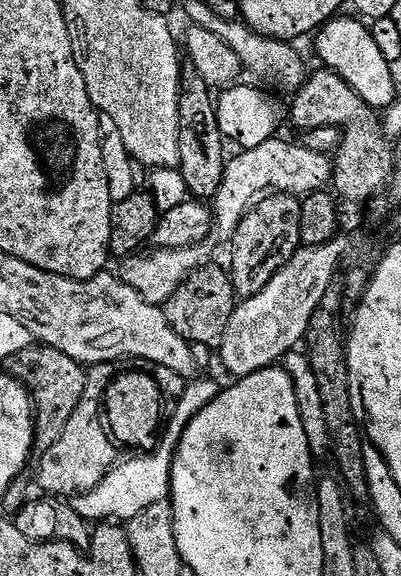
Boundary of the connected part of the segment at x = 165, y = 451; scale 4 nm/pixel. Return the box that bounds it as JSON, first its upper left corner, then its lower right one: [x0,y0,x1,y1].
[71,377,220,522]

